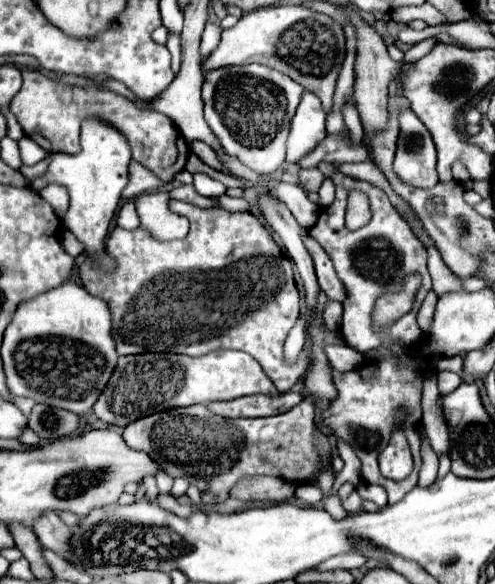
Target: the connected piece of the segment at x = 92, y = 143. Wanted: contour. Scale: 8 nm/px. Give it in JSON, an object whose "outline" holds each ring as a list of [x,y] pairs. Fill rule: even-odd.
{"outline":[[[88,117],[82,123],[80,133],[80,153],[69,155],[61,152],[50,153],[50,165],[44,175],[36,177],[30,187],[39,192],[48,183],[60,183],[70,193],[70,209],[66,211],[66,227],[86,245],[86,253],[92,255],[104,271],[114,269],[114,261],[104,253],[104,237],[108,233],[110,221],[120,203],[122,189],[128,185],[128,165],[132,161],[132,151],[128,149],[128,139],[122,131],[110,127],[108,121]]]}

